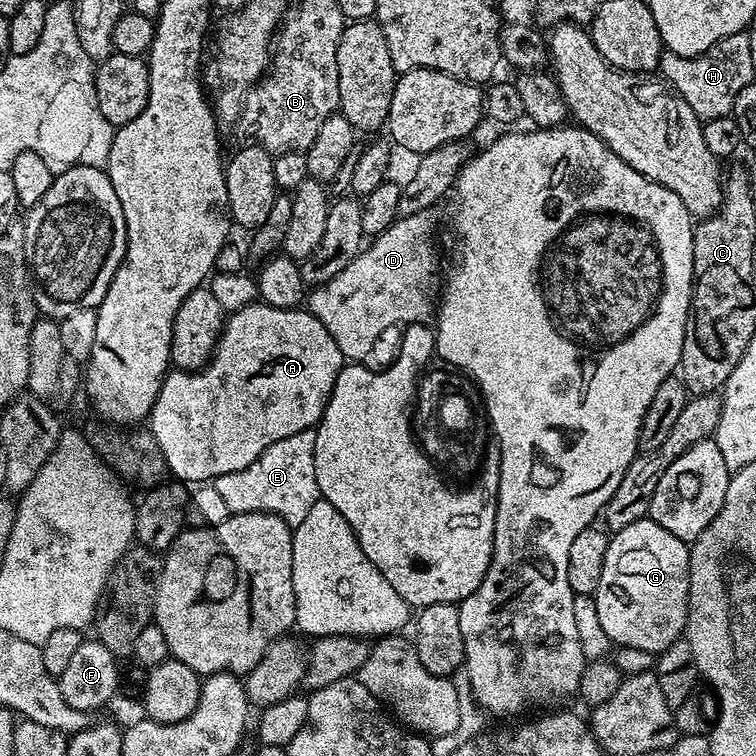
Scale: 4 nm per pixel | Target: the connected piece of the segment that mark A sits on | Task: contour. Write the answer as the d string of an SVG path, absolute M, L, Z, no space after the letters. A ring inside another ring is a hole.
M263 302L248 304L237 312L231 313L225 319L224 329L220 332L220 340L216 343L216 349L213 350L212 356L203 368L194 372L172 370L164 377L162 386L158 390L158 398L154 402L152 412L146 421L147 431L152 433L154 442L158 442L167 471L171 475L173 472L176 475L173 477L177 481L188 486L214 482L222 474L234 474L234 470L246 470L246 466L250 466L250 462L254 462L254 458L258 458L262 454L262 450L274 446L274 442L282 442L282 438L290 438L290 434L298 434L307 428L315 429L324 417L324 407L327 406L329 398L332 397L334 382L338 378L338 374L344 369L345 363L342 350L338 350L334 338L330 338L330 330L326 330L326 326L322 326L322 322L318 322L318 318L314 318L312 312L303 307L271 308L269 304Z

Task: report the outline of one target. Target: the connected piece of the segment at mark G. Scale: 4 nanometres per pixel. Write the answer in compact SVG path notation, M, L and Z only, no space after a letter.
M651 518L639 520L620 532L611 533L606 562L602 562L602 578L596 587L594 599L602 630L606 630L613 645L659 654L685 635L688 622L689 551L685 541L674 538L670 530L662 530L662 526L658 526L658 522Z

